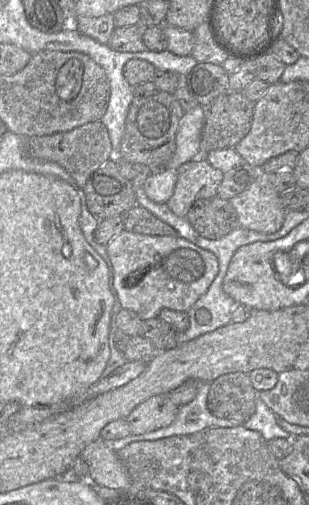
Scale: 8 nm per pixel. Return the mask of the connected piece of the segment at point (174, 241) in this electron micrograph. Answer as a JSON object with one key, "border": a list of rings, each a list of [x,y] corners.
{"border":[[[123,230],[106,245],[106,250],[112,266],[112,286],[122,308],[134,311],[142,320],[157,317],[162,309],[187,312],[218,274],[216,256],[180,236],[150,236]]]}

